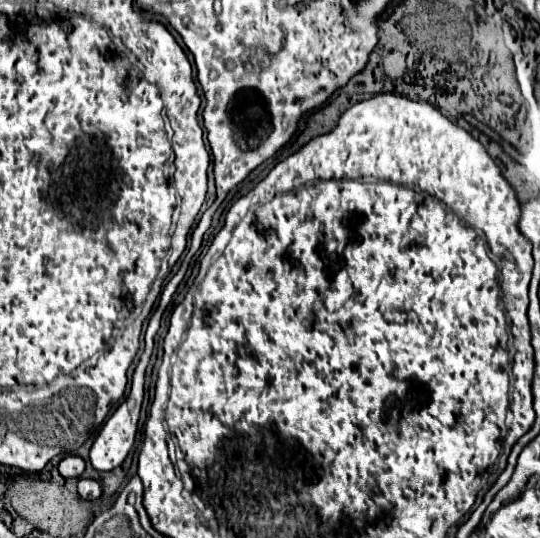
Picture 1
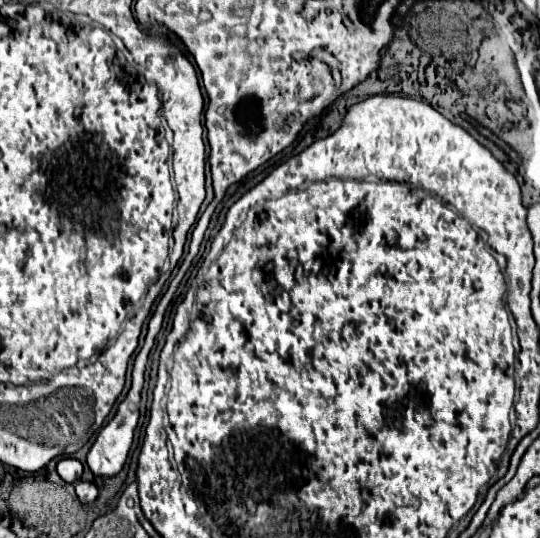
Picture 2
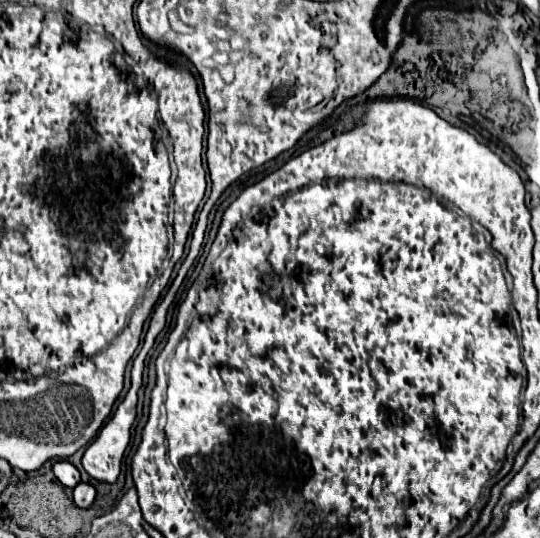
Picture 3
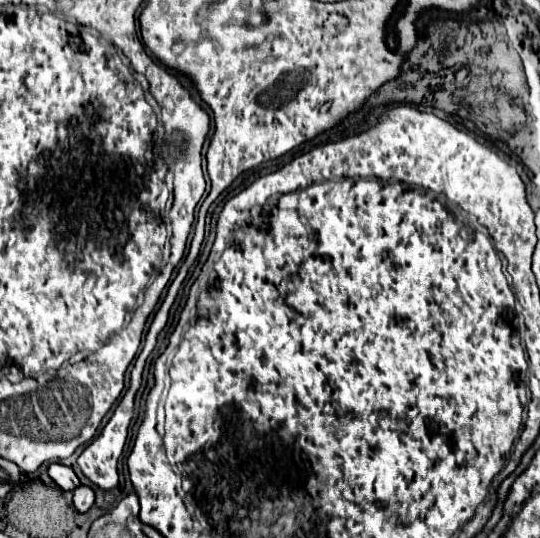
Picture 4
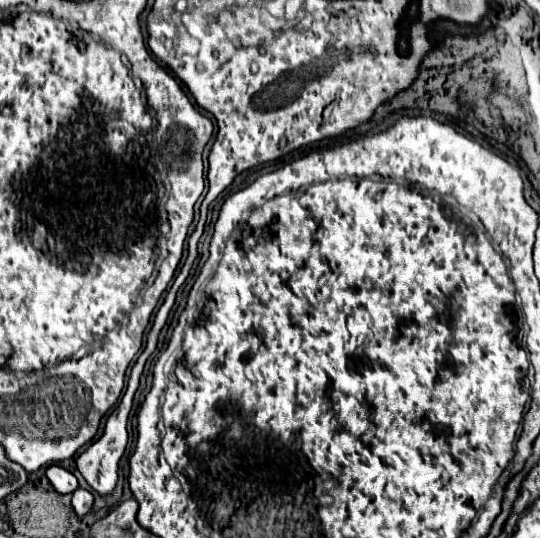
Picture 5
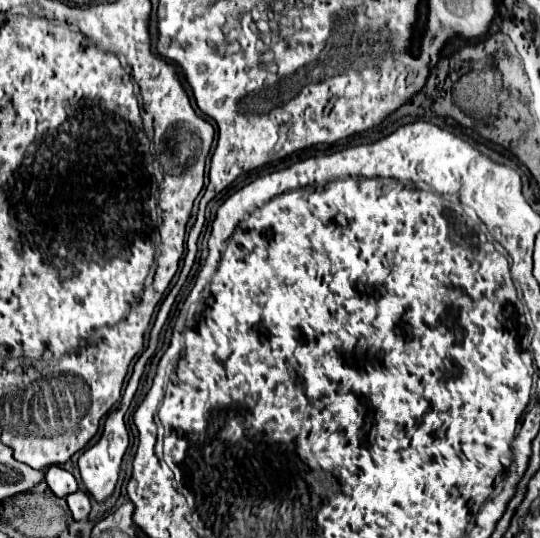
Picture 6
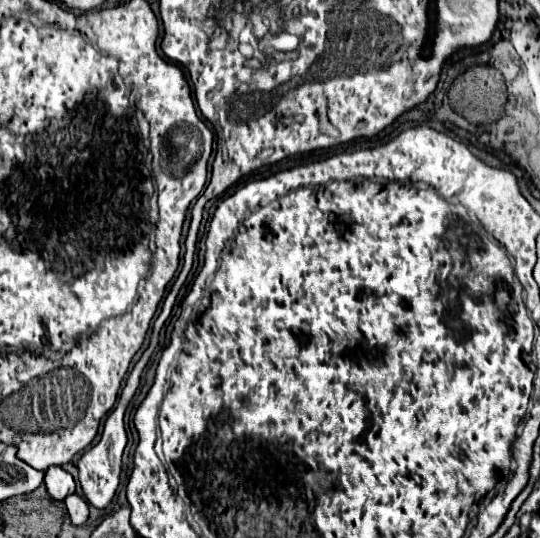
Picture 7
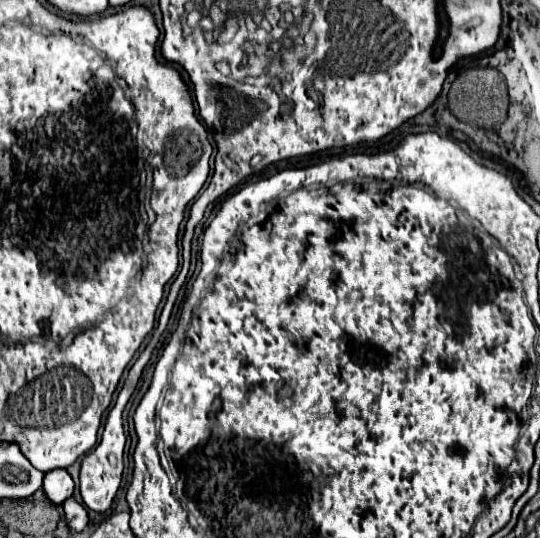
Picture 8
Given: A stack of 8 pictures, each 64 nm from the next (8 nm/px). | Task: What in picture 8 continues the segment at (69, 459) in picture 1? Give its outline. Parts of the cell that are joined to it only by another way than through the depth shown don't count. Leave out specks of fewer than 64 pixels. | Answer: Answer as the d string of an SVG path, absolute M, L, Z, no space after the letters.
M62 468L50 470L44 476L44 492L46 492L46 496L54 504L62 504L66 498L72 496L72 492L74 492L74 480Z

